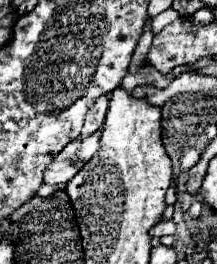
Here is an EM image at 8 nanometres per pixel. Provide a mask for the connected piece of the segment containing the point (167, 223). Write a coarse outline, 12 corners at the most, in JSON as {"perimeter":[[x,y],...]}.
{"perimeter":[[161,220],[153,230],[153,236],[175,234],[175,222]]}

